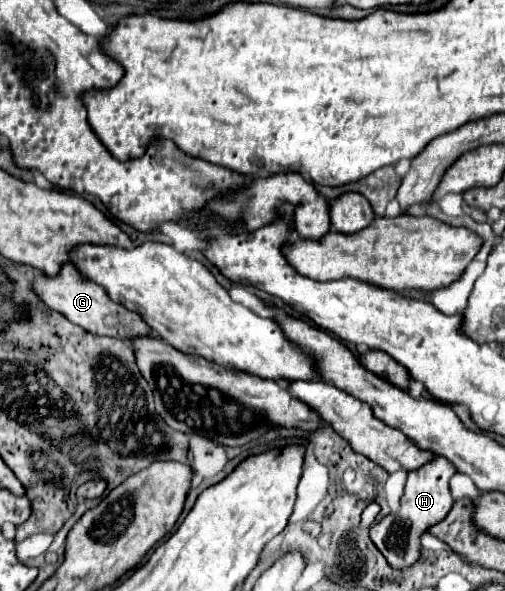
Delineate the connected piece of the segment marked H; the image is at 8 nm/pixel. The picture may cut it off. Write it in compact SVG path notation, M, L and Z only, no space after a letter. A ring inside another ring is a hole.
M436 456L436 460L432 460L432 464L426 464L426 468L418 468L416 472L408 474L406 480L406 488L404 494L400 498L400 508L398 512L390 512L388 516L384 516L380 522L376 522L370 528L370 540L374 542L374 546L382 552L382 556L388 560L388 564L396 570L404 570L414 566L420 560L420 538L438 522L442 522L448 512L452 510L452 496L450 496L450 488L448 482L454 476L454 466L444 460L442 456Z

